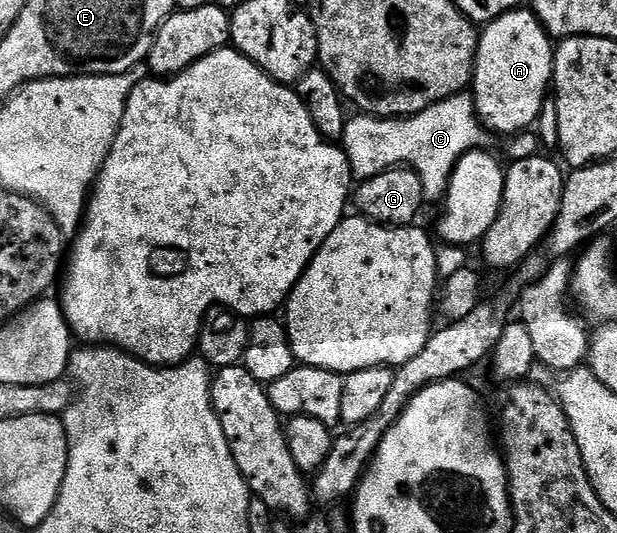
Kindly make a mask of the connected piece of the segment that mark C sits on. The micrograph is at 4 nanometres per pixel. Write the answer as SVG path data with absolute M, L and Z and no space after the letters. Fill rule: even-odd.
M469 93L454 94L443 102L432 104L408 118L351 117L340 139L346 151L350 173L355 179L365 180L380 176L380 172L395 168L409 168L420 176L427 200L441 199L450 183L454 166L470 150L483 144L484 127L474 111L474 99Z

